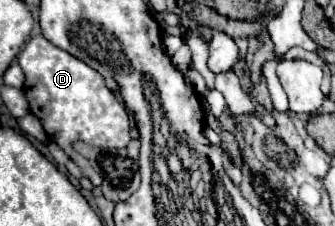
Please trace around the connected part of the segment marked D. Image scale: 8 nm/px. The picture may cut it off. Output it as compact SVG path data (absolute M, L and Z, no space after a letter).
M44 35L32 37L22 49L18 63L26 73L24 95L30 105L30 113L38 117L48 139L54 141L92 181L92 185L100 185L102 177L88 165L88 159L72 149L74 141L90 143L100 149L120 149L130 143L130 117L126 113L124 103L116 99L116 95L104 85L104 77L88 67L84 61L74 55L62 51L52 45Z

